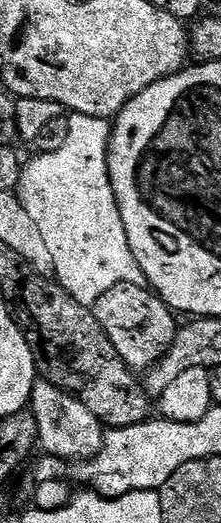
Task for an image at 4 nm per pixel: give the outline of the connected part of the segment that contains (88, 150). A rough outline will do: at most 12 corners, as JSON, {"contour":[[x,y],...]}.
{"contour":[[79,113],[16,192],[54,277],[93,307],[146,285],[106,158],[111,122]]}

